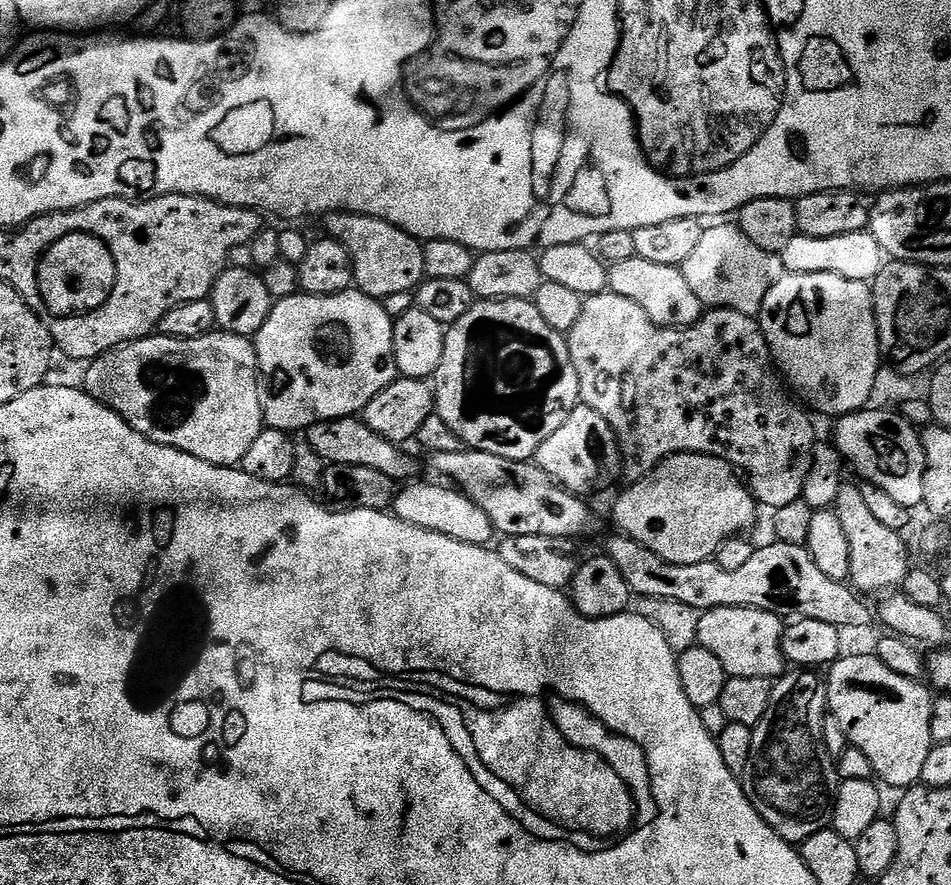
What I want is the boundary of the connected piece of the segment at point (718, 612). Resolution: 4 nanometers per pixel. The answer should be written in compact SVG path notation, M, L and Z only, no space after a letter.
M710 608L700 613L696 643L710 650L710 654L722 662L730 678L737 676L775 681L786 672L785 627L785 621L774 612L757 608Z

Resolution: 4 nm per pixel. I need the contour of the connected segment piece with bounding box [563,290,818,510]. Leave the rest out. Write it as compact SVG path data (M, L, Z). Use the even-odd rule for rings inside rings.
M588 290L581 295L578 302L578 312L574 314L568 327L563 329L563 333L566 358L570 362L570 370L576 383L577 397L590 402L591 408L598 410L598 414L602 414L602 418L606 418L610 430L616 436L616 443L627 455L629 452L632 456L649 456L652 462L675 456L678 452L701 452L707 456L717 456L728 461L741 473L749 472L749 476L746 476L746 483L752 495L763 507L765 504L768 510L790 506L790 502L803 497L803 484L806 482L807 472L811 468L812 447L817 442L818 436L812 433L812 420L807 416L809 413L799 403L796 405L784 393L785 385L774 367L772 352L768 348L759 323L753 317L736 312L733 308L712 308L705 311L704 315L695 320L688 328L663 328L650 322L650 318L646 318L646 310L642 310L642 306L638 306L638 302L634 302L630 298L622 298L622 294L614 294L607 290Z

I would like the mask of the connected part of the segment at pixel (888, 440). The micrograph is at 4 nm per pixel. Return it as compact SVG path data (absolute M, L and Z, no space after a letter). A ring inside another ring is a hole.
M864 408L839 417L832 442L843 461L862 476L865 483L885 490L890 498L909 510L919 509L925 498L925 452L919 431L895 411Z

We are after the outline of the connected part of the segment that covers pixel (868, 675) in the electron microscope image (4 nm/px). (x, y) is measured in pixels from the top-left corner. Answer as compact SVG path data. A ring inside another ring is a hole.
M874 654L841 655L827 672L829 713L838 720L847 743L870 758L875 779L899 790L919 785L922 765L933 745L930 734L933 693L927 687L924 689L921 681L894 674Z

